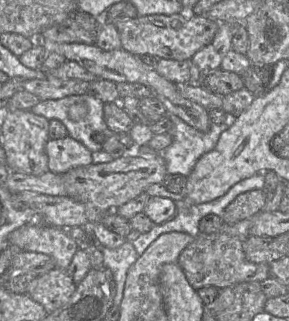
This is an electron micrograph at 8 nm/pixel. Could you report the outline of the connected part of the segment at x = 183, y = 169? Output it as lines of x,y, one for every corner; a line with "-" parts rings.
168,114
172,121
172,143
163,150
168,174
188,176
197,161
205,153
215,148
221,133
227,130
236,117
227,114
227,119
222,124
211,123
207,132
188,125
176,115

